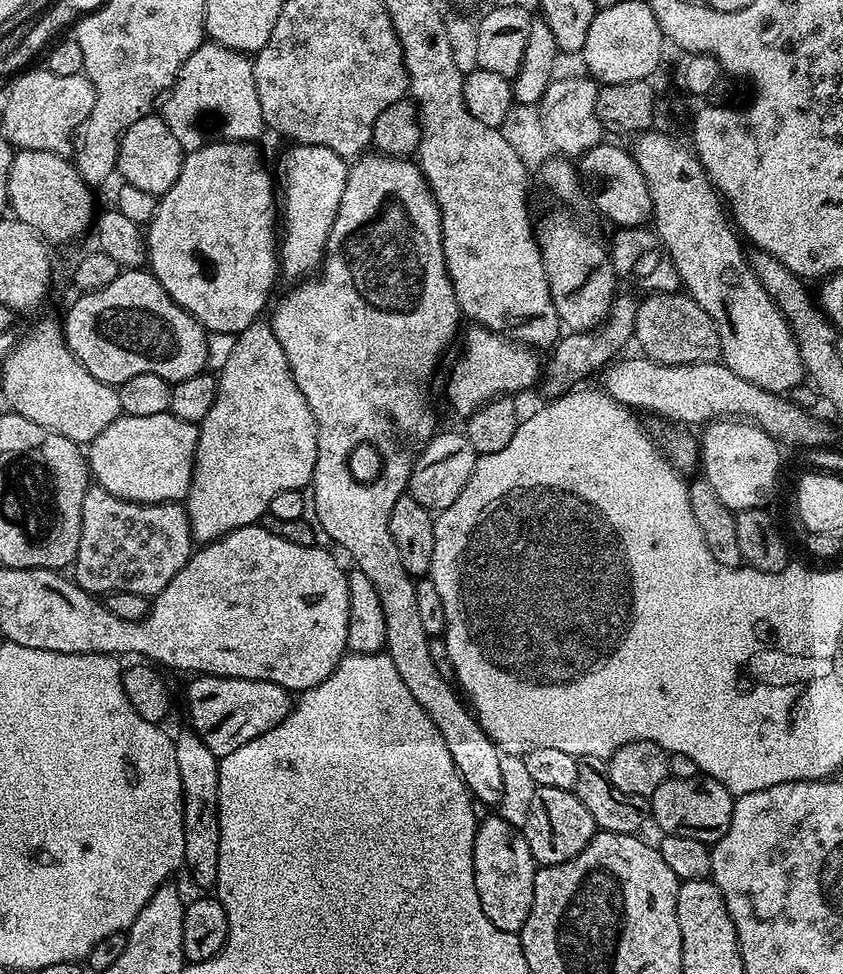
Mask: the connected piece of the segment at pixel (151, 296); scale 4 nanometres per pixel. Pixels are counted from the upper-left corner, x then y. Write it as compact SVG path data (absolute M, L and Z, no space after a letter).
M143 267L121 270L110 286L77 297L62 319L64 341L74 358L78 358L78 362L82 362L82 366L86 366L94 378L119 386L134 378L134 374L158 374L158 378L175 382L182 378L194 378L194 374L208 368L208 332L189 312L182 310L182 306L178 306L170 294L166 294L162 282L158 282L151 271Z

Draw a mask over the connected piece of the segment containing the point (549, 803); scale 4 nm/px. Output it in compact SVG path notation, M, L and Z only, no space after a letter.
M537 787L535 791L528 800L528 813L524 816L522 831L537 865L561 864L586 850L598 829L594 818L590 818L590 810L578 802L575 791L542 787Z

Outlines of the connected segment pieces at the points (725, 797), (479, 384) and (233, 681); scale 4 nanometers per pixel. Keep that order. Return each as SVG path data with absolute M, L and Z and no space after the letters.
M703 774L694 778L663 780L650 797L650 816L665 836L698 838L711 846L730 830L734 797L722 782Z
M472 326L466 332L463 333L464 353L457 358L448 376L448 404L461 418L471 416L497 396L524 392L535 384L537 387L542 376L542 360L532 353L535 351L529 345L479 326Z
M203 674L189 680L192 681L189 682L188 689L184 692L184 708L188 711L189 722L192 723L189 724L191 731L196 732L198 738L202 738L202 742L206 742L206 746L210 746L210 750L217 758L223 758L226 754L234 754L234 750L238 750L238 746L246 746L246 742L254 742L254 738L258 738L258 734L266 734L270 730L274 730L274 726L278 726L292 712L293 693L274 682L262 682L261 680L251 680L250 678L230 678L229 676L205 676Z

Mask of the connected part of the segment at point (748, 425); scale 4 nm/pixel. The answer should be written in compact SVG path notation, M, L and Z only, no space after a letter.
M739 418L713 420L699 437L699 467L704 467L703 479L710 482L714 494L722 498L730 511L738 513L751 508L763 508L769 502L780 476L781 445L758 425Z

